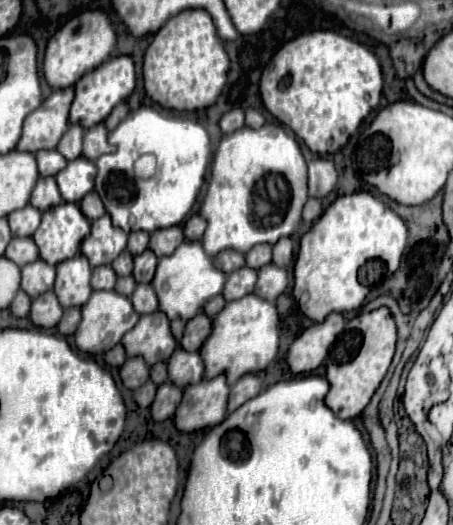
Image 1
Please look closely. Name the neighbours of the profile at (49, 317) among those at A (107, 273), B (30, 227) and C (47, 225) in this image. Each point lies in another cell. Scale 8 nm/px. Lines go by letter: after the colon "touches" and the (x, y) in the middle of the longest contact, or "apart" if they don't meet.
A: apart
B: apart
C: apart

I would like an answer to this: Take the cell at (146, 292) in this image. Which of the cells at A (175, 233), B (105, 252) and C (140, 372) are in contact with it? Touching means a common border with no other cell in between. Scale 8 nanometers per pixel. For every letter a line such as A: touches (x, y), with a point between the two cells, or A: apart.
A: apart
B: apart
C: apart

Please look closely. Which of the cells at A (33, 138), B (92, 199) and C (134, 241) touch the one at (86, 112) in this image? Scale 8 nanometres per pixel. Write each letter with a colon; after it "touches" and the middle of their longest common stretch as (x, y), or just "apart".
A: touches (70, 105)
B: apart
C: apart

